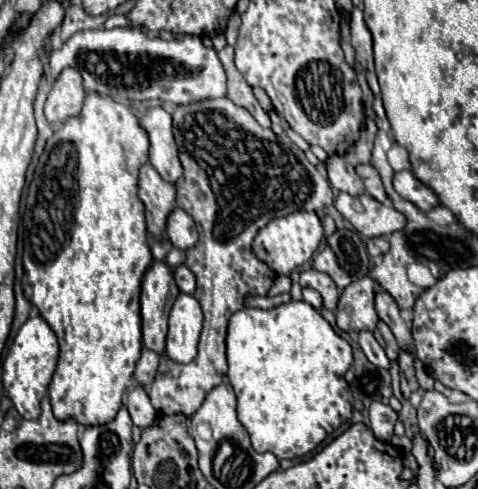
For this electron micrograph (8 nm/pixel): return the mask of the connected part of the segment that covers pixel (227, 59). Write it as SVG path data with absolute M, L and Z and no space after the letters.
M225 47L223 51L219 51L219 59L225 67L225 73L227 73L227 97L239 105L239 107L245 107L261 127L271 127L271 121L269 121L269 115L261 109L259 101L255 99L253 95L253 89L247 85L247 81L243 79L243 75L239 75L235 63L233 63L233 47Z

